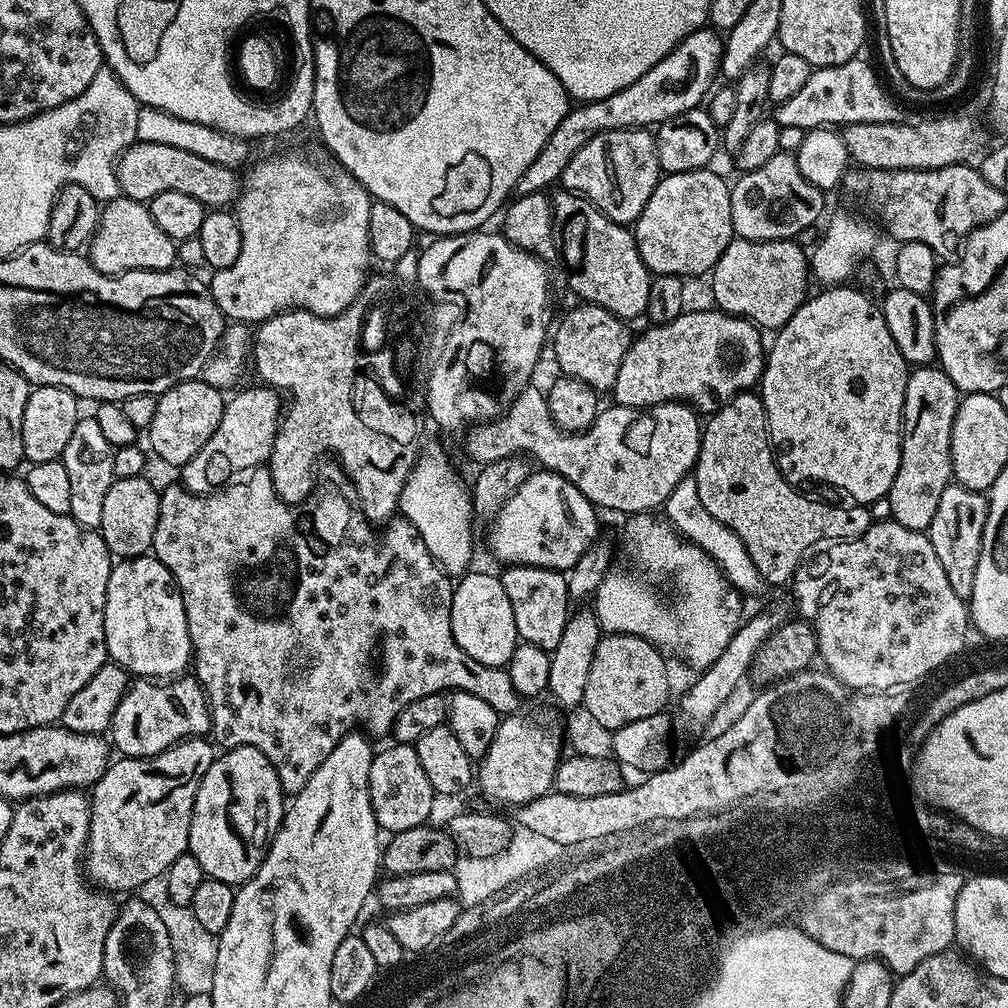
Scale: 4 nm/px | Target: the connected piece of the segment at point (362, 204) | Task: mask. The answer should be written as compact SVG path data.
M280 152L277 156L268 156L265 160L258 161L245 176L242 176L240 191L234 201L234 215L242 230L242 250L238 250L238 262L234 262L234 266L229 268L217 268L211 273L212 297L220 313L229 321L240 321L256 326L271 316L289 310L313 312L319 316L337 316L345 312L360 297L364 291L364 281L370 275L368 260L373 259L370 246L370 206L373 202L368 191L341 164L335 162L329 162L328 165L319 164L308 152Z

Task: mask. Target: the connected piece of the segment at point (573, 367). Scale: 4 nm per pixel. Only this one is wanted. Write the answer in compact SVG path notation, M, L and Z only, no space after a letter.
M583 302L575 306L561 318L560 325L559 320L555 325L550 352L556 355L556 364L563 375L582 378L582 382L597 390L610 390L614 378L618 378L618 366L622 366L622 358L632 345L633 333L628 333L629 325L625 321L602 306Z

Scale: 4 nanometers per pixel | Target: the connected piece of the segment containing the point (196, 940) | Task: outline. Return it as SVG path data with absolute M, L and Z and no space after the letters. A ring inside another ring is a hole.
M164 874L150 878L138 889L138 898L150 904L161 915L162 922L166 925L167 934L170 936L171 949L174 950L175 976L177 987L185 995L206 993L213 990L214 966L217 965L217 942L215 933L203 929L192 912L190 906L182 907L167 900L167 877Z

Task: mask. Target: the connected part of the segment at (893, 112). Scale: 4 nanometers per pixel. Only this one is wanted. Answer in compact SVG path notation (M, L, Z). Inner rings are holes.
M857 58L829 68L815 69L798 94L786 98L775 109L774 119L781 128L798 126L805 130L821 126L843 126L854 122L890 122L901 119L900 108L884 93L876 72L864 61Z

